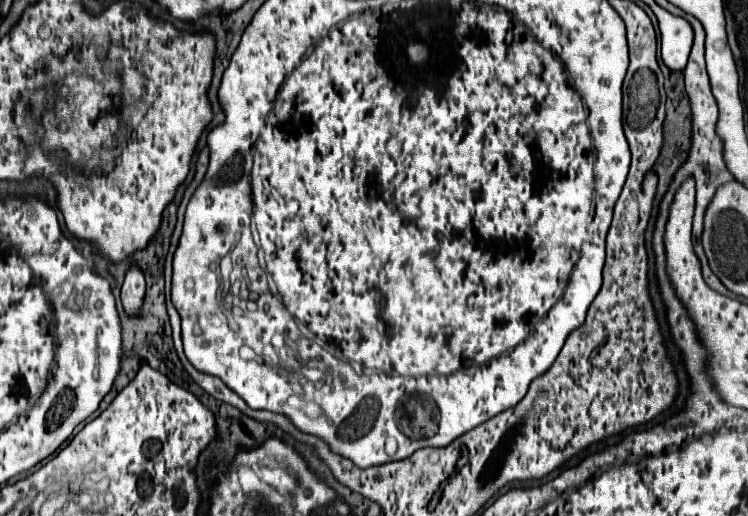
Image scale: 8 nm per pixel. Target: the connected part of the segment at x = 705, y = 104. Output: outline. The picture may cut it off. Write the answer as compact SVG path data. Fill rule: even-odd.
M688 16L686 20L690 22L690 26L694 30L694 48L692 48L688 64L684 68L686 94L688 94L690 110L692 110L692 144L690 144L690 156L686 158L686 164L682 164L682 168L678 168L678 172L674 174L674 180L684 180L688 174L692 174L696 178L696 192L708 192L708 202L710 202L716 188L732 178L730 178L730 172L726 170L726 164L722 158L722 142L714 132L716 120L718 120L718 106L712 96L710 80L708 80L706 64L704 64L704 36L706 34L704 34L702 24L694 16Z

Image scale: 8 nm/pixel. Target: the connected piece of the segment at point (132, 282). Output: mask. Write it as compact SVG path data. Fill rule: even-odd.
M130 266L122 284L122 304L128 314L136 314L142 308L144 298L144 272L138 266Z

